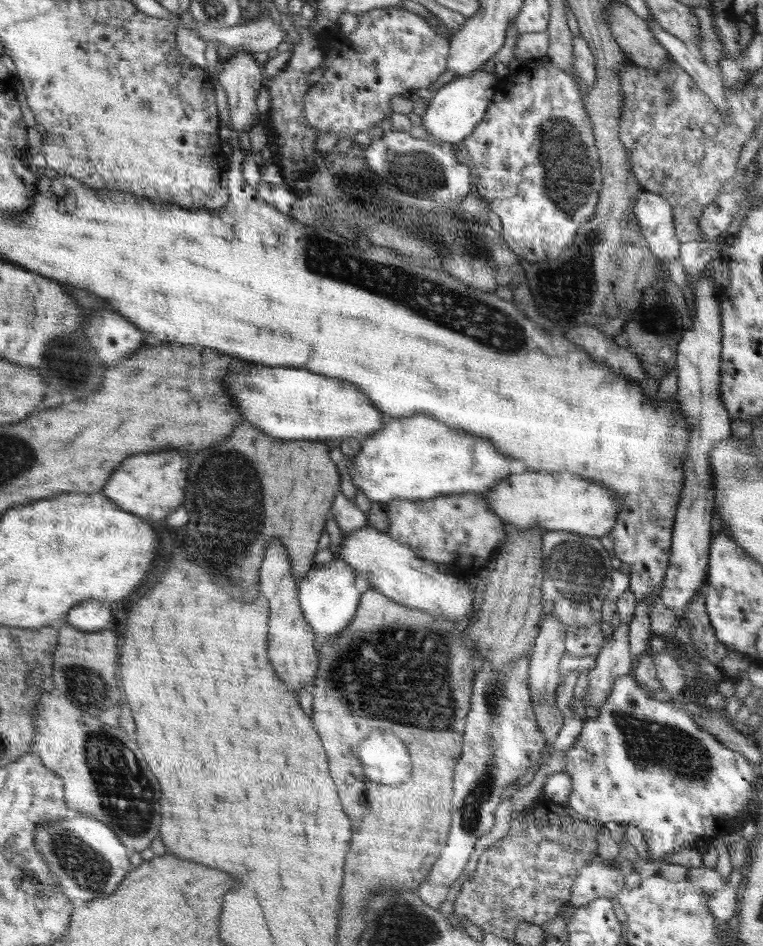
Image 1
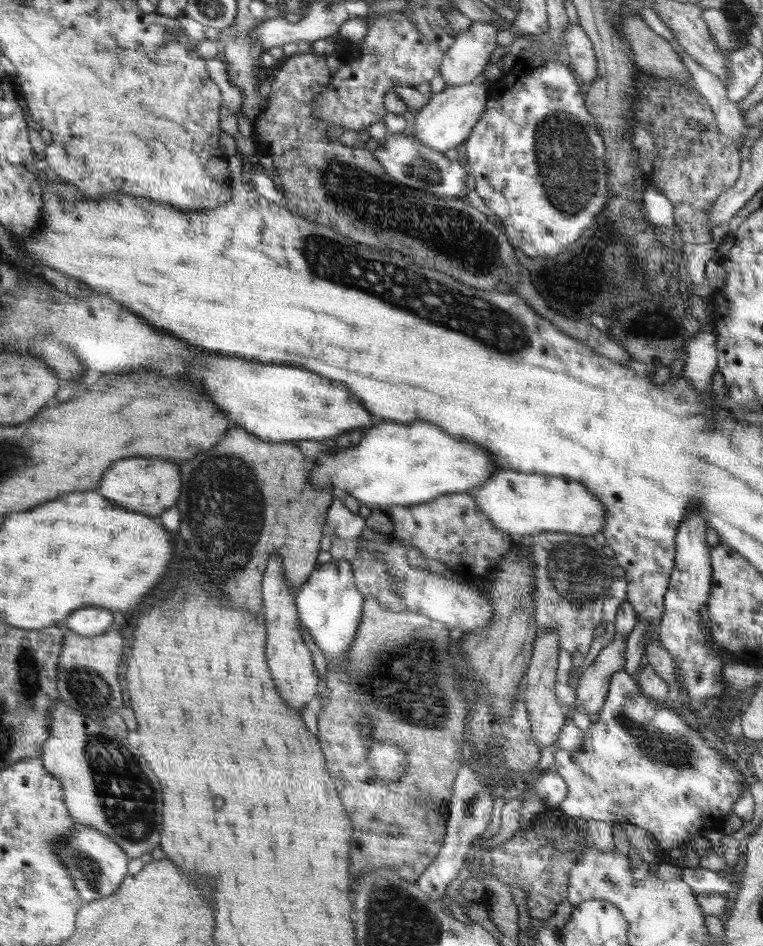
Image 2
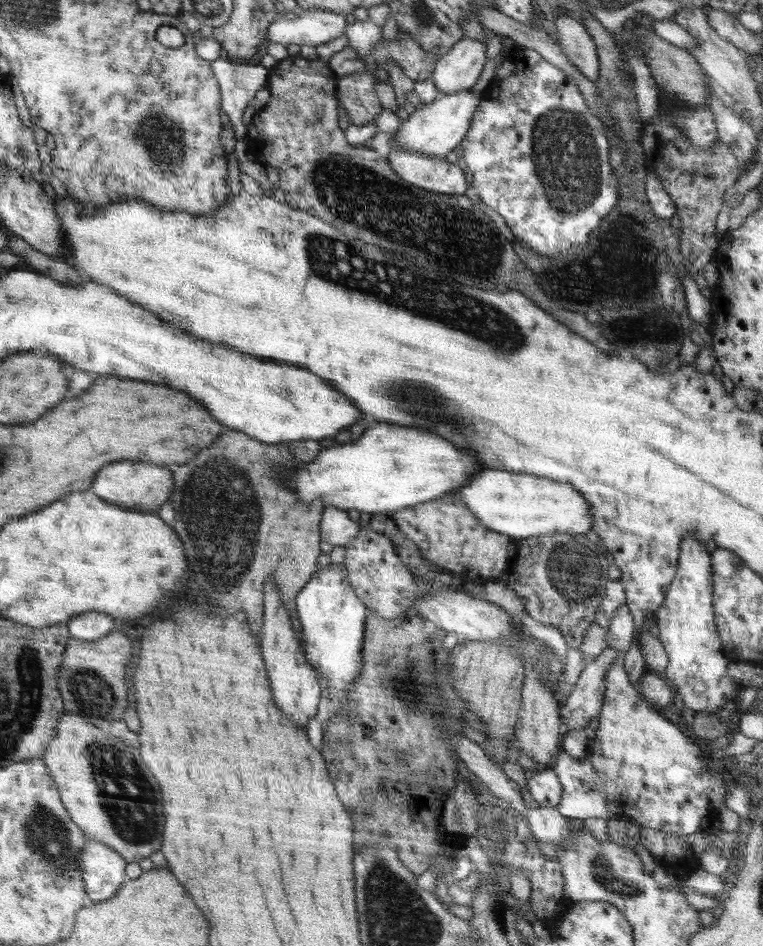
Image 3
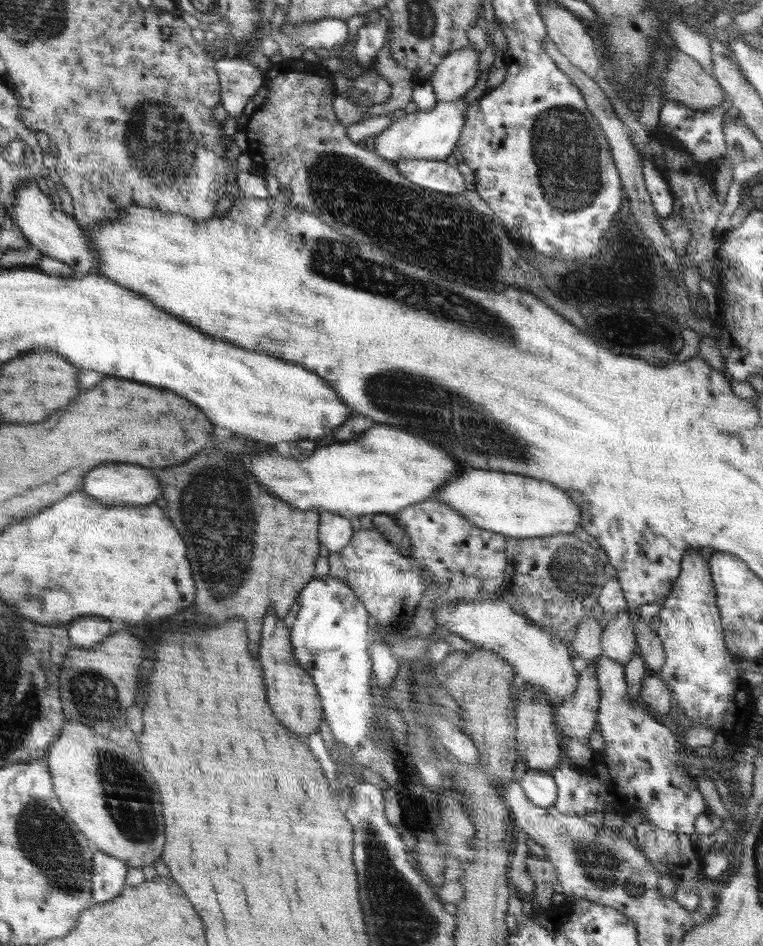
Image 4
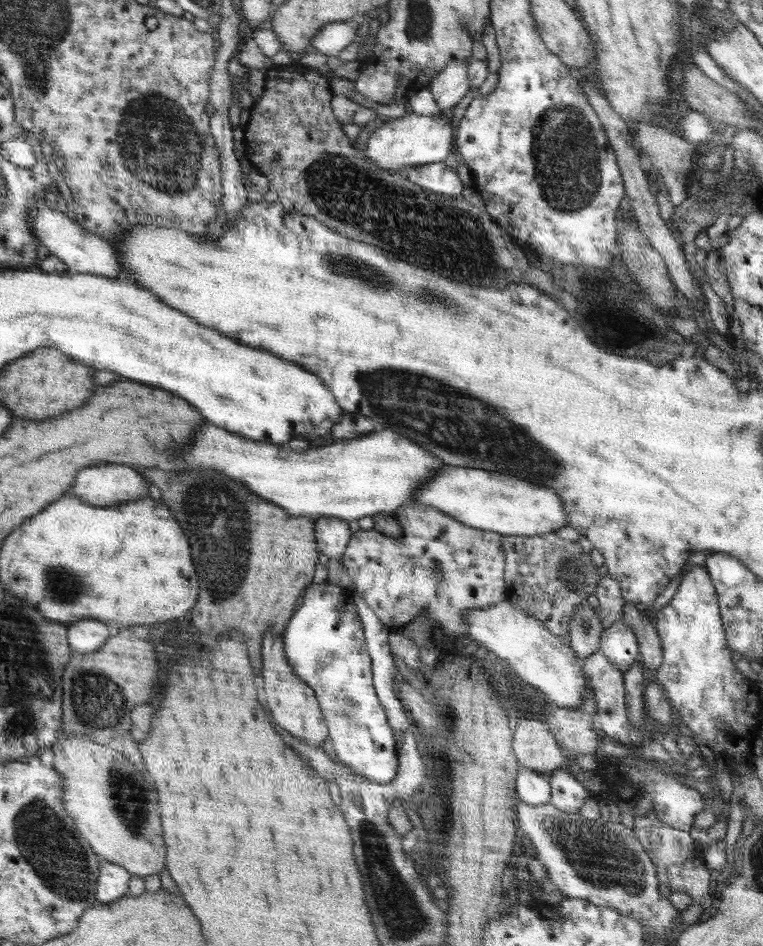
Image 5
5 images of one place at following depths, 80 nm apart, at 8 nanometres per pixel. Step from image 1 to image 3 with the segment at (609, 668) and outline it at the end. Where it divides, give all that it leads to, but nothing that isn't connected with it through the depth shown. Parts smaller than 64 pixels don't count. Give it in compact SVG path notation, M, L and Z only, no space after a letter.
M606 647L596 658L587 661L580 678L567 700L560 704L563 729L582 730L591 718L600 714L605 697L604 677L607 670L623 656Z

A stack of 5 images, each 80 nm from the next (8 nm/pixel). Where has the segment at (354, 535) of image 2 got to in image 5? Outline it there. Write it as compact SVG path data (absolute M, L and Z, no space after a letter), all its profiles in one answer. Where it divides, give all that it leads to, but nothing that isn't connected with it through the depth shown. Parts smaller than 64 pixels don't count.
M319 516L317 519L317 549L328 559L340 560L346 550L351 534L349 521Z

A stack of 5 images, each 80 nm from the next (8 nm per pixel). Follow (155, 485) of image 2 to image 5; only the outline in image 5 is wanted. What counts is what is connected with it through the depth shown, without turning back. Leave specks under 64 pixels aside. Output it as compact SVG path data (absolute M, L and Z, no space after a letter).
M104 464L104 466L94 466L94 468L86 468L82 472L78 472L78 480L74 480L72 486L72 494L68 492L66 495L78 496L80 500L86 500L88 504L98 504L98 506L110 506L110 504L122 504L129 500L140 500L148 496L148 481L132 470L130 466L122 466L122 464Z

